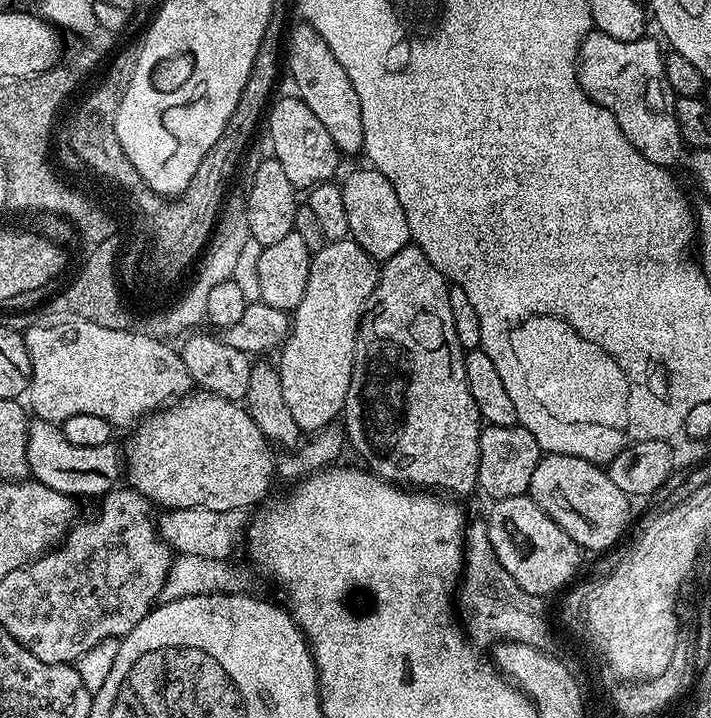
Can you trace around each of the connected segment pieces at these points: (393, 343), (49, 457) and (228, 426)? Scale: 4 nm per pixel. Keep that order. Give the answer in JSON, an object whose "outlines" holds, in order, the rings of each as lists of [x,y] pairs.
{"outlines":[[[[415,246],[403,248],[398,250],[398,254],[383,261],[378,286],[374,294],[370,294],[368,306],[364,309],[364,317],[360,320],[360,333],[356,336],[356,353],[350,378],[350,390],[346,394],[342,413],[342,427],[350,448],[353,448],[365,460],[363,463],[367,471],[376,473],[377,476],[381,476],[392,484],[407,486],[412,490],[435,490],[440,494],[451,494],[453,497],[461,498],[460,496],[466,495],[471,488],[477,487],[478,438],[482,421],[478,406],[474,406],[474,398],[470,398],[470,386],[466,382],[465,349],[460,347],[458,334],[454,330],[454,314],[450,314],[450,298],[448,297],[449,287],[444,275],[432,265],[430,258],[426,258],[421,248]]],[[[33,419],[29,423],[26,456],[31,479],[73,498],[103,498],[122,480],[121,445],[119,448],[116,442],[109,442],[102,446],[74,446],[74,442],[66,442],[63,427],[50,420]]],[[[189,392],[159,412],[145,416],[131,429],[130,435],[128,448],[126,444],[127,487],[145,496],[153,506],[160,507],[161,504],[161,509],[248,510],[251,504],[259,505],[269,495],[268,487],[274,483],[274,453],[270,441],[258,426],[254,426],[254,418],[250,418],[243,403],[227,400],[213,392]]]]}

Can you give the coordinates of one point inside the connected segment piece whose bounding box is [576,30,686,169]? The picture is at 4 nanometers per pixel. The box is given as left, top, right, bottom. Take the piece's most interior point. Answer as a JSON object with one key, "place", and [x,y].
{"place":[628,79]}

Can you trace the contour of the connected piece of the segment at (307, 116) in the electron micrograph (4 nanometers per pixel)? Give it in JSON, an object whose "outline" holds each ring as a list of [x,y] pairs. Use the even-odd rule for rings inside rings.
{"outline":[[[289,94],[279,100],[271,101],[266,112],[266,128],[268,124],[268,136],[272,139],[271,155],[278,162],[282,162],[282,170],[286,178],[298,190],[307,190],[319,184],[329,183],[332,176],[340,168],[342,154],[334,146],[334,138],[318,122],[318,117],[310,111],[310,106],[302,102],[299,96]]]}

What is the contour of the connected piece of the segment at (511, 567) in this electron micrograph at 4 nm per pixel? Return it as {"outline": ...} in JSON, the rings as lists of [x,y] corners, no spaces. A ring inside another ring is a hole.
{"outline":[[[527,494],[497,500],[491,507],[486,535],[506,574],[510,574],[510,578],[531,596],[548,598],[551,592],[558,591],[580,564],[582,550],[574,538],[570,538],[570,534],[554,523],[542,506],[534,503]]]}

